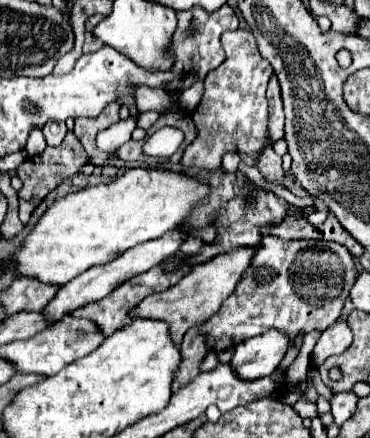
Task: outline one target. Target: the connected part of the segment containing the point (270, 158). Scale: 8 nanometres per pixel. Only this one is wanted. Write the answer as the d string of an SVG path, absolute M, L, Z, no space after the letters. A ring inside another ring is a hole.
M267 146L267 148L263 150L263 154L261 154L259 162L257 162L257 168L259 168L259 172L261 172L267 180L271 180L271 182L281 182L281 178L283 178L281 156L275 154L271 146Z

